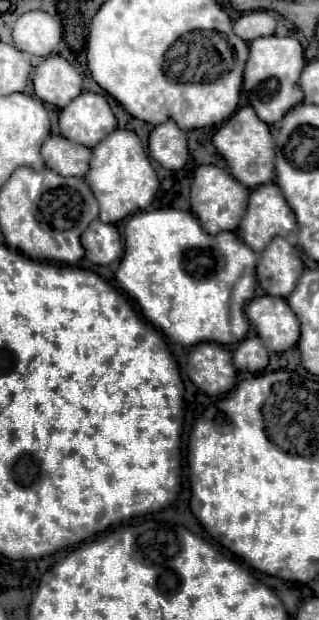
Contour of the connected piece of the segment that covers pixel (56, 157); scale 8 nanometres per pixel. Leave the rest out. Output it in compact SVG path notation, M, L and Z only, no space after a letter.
M52 135L42 145L42 157L48 169L54 169L62 177L84 177L88 173L90 165L90 149L84 145L76 145L72 141L66 141L62 135Z

